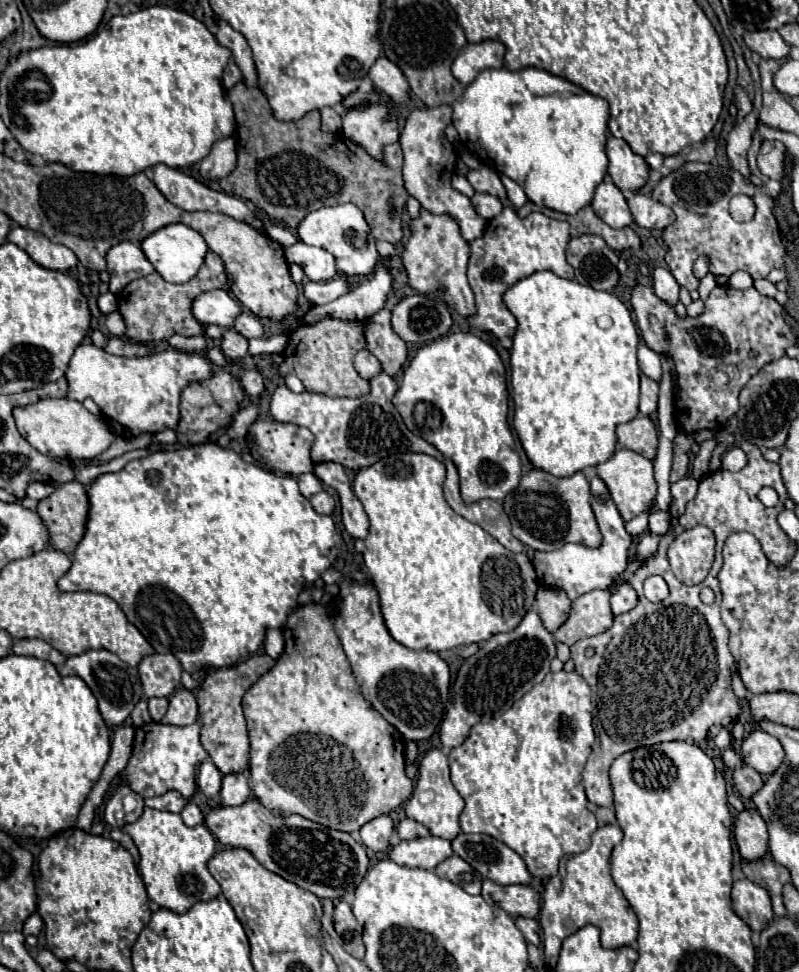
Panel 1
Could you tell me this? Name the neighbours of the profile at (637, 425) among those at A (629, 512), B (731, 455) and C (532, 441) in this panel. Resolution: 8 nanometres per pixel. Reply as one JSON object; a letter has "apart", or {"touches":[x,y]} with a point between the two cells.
{"A":{"touches":[624,447]},"B":"apart","C":{"touches":[621,423]}}

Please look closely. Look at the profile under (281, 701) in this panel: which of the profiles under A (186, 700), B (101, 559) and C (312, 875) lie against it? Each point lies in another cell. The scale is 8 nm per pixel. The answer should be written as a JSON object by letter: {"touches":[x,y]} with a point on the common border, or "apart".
{"A":"apart","B":{"touches":[287,617]},"C":{"touches":[298,815]}}

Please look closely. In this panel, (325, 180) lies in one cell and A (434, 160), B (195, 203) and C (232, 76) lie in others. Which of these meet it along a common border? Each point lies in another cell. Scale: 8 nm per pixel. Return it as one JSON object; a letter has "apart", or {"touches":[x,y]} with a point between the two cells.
{"A":{"touches":[401,169]},"B":{"touches":[233,194]},"C":{"touches":[234,85]}}

